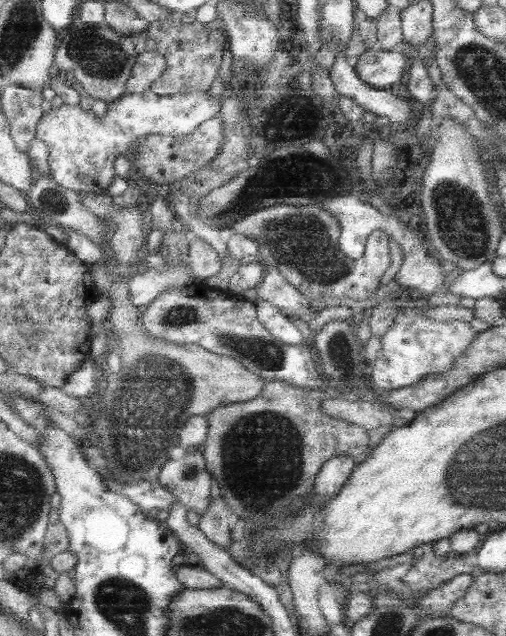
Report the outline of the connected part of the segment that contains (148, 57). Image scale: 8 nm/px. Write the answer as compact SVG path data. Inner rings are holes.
M158 51L142 52L133 64L131 76L122 87L123 95L127 93L144 93L162 80L167 68L167 58Z

